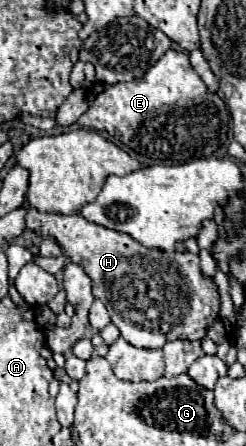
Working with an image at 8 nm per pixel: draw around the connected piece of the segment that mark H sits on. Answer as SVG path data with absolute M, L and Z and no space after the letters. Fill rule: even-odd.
M27 208L25 226L41 238L55 238L65 250L65 256L87 272L93 284L93 296L105 302L111 322L137 348L163 348L171 340L201 340L219 318L221 298L215 278L201 272L197 254L145 248L129 234L91 224L79 214L63 216Z

